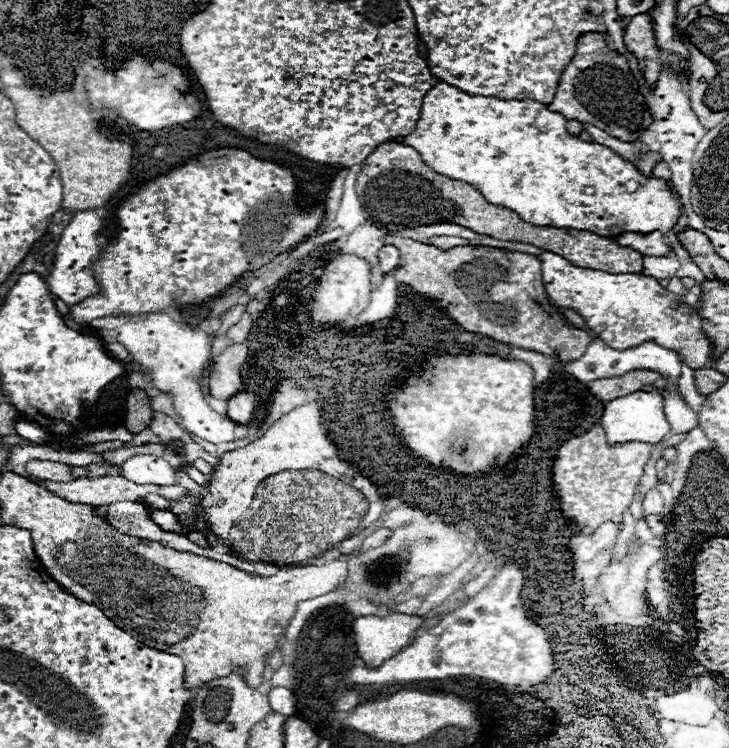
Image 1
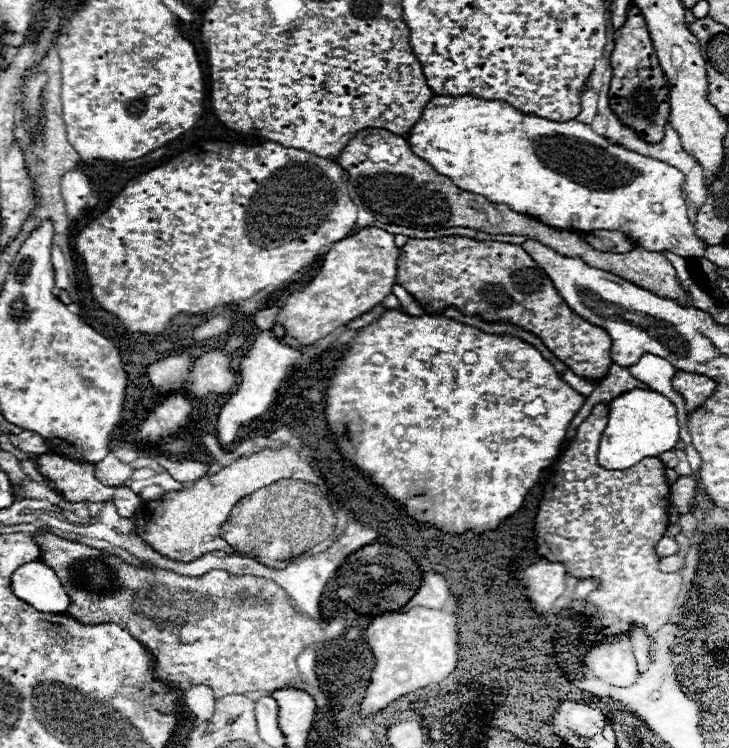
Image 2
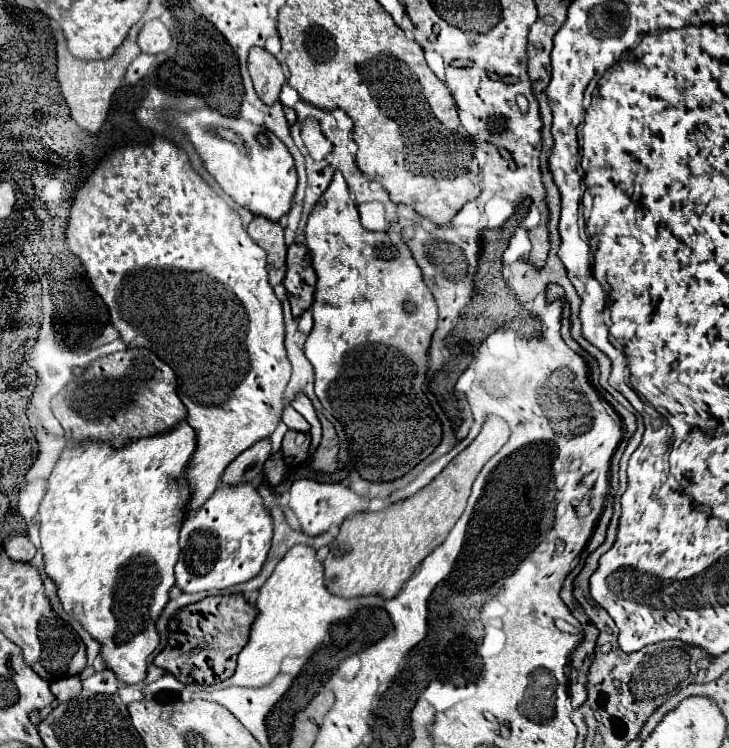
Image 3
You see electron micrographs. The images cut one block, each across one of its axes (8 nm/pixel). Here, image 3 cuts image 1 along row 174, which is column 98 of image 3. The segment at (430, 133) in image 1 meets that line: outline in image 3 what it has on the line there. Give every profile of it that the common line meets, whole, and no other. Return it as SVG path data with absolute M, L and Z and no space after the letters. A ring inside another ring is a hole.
M180 422L172 432L152 436L152 438L140 438L136 442L130 442L128 446L116 450L108 442L68 442L68 448L60 456L50 480L46 496L40 504L40 538L42 538L42 554L44 554L44 572L46 576L56 584L56 594L60 598L60 604L66 614L70 614L76 622L82 624L82 628L100 644L100 656L108 670L116 674L118 682L124 684L138 684L146 678L146 660L148 656L158 648L160 636L156 630L156 620L160 618L164 606L168 604L168 592L174 586L174 564L178 562L180 546L178 546L178 532L186 516L186 502L190 500L190 492L186 492L186 484L182 484L182 464L190 460L194 452L194 428L190 428L188 422Z

